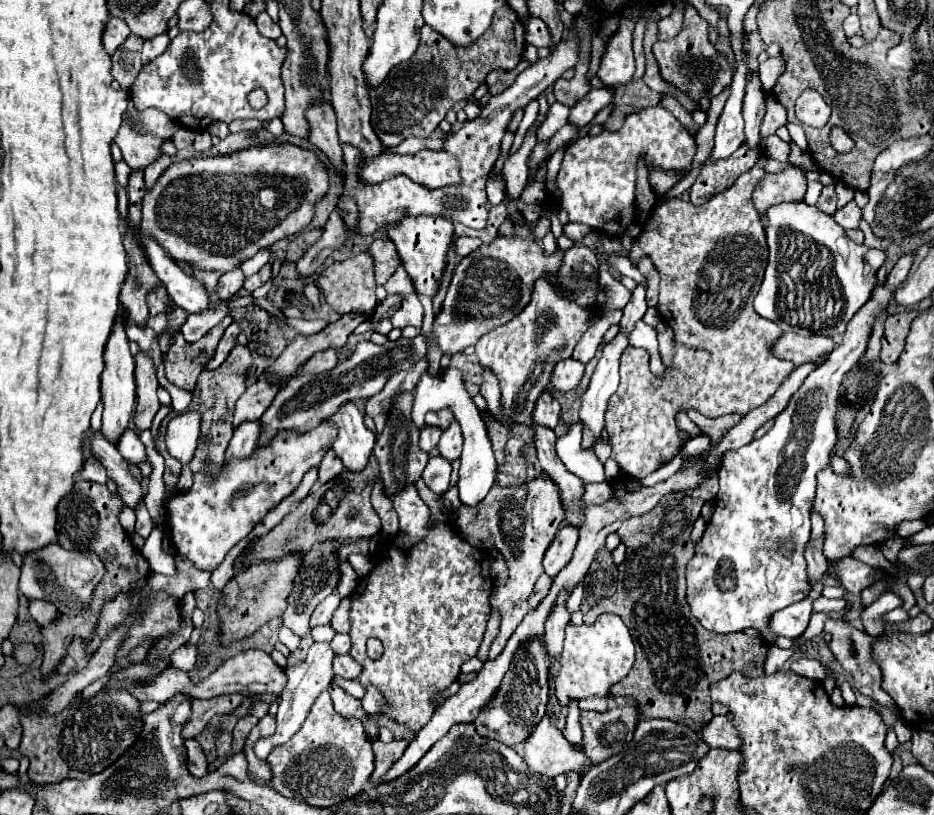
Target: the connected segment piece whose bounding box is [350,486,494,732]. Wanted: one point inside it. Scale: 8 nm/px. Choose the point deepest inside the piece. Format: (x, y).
(427, 599)

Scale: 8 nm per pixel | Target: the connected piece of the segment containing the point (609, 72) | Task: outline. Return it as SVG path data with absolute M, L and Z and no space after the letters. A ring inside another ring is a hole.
M622 16L618 32L614 36L610 36L606 54L602 56L602 64L598 70L598 78L604 84L618 86L618 84L626 84L632 80L632 74L634 74L634 54L632 54L634 24L636 22L626 20L626 16Z

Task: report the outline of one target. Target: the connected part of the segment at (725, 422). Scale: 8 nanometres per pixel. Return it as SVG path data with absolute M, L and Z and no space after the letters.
M690 410L690 420L692 422L696 422L700 428L702 428L702 432L706 432L710 438L714 438L714 440L720 440L720 436L724 434L724 432L728 432L742 416L740 414L732 414L732 416L722 416L722 418L716 418L716 420L706 420L702 414L698 414L696 410Z

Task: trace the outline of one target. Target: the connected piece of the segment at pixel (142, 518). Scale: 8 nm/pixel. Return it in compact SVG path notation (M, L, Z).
M142 504L142 508L136 512L136 532L142 536L142 538L148 538L148 534L152 532L152 528L154 528L154 524L152 524L152 520L150 520L150 516L148 516L148 510L146 510L146 506Z

